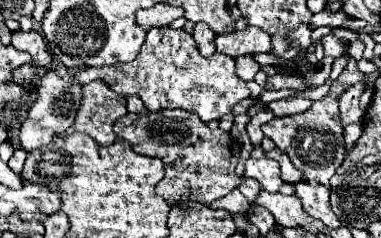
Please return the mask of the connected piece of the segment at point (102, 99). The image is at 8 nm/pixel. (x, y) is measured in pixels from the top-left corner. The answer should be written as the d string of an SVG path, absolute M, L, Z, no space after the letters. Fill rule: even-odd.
M91 81L83 85L83 99L75 115L73 131L91 135L101 145L115 143L113 123L127 115L125 97L111 91L103 81Z

